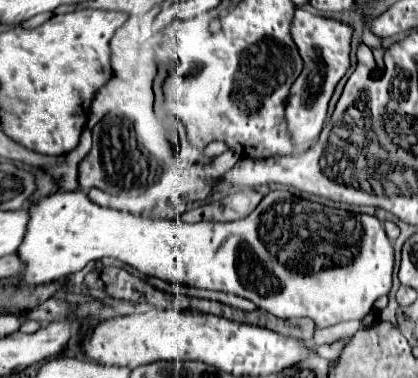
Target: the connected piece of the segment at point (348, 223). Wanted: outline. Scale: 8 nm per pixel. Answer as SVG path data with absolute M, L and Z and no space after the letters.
M271 190L247 218L235 222L185 224L181 220L129 214L91 202L87 192L57 192L31 206L29 214L29 234L25 234L17 252L25 262L21 278L29 284L61 280L81 270L91 260L113 256L137 268L141 274L157 276L173 284L231 292L255 302L259 308L265 308L275 316L307 316L315 320L317 328L325 328L367 316L373 302L389 294L393 280L393 246L375 216L327 208L301 200L287 190Z

